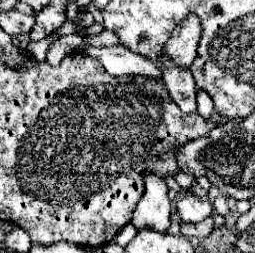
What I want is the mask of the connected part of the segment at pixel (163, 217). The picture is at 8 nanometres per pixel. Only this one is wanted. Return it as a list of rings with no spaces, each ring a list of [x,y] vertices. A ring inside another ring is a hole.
[[[151,172],[143,174],[143,182],[145,182],[145,194],[141,196],[131,224],[135,226],[135,230],[143,230],[145,226],[157,232],[167,232],[169,228],[169,214],[171,214],[171,202],[167,196],[167,186],[161,178],[157,178]]]

